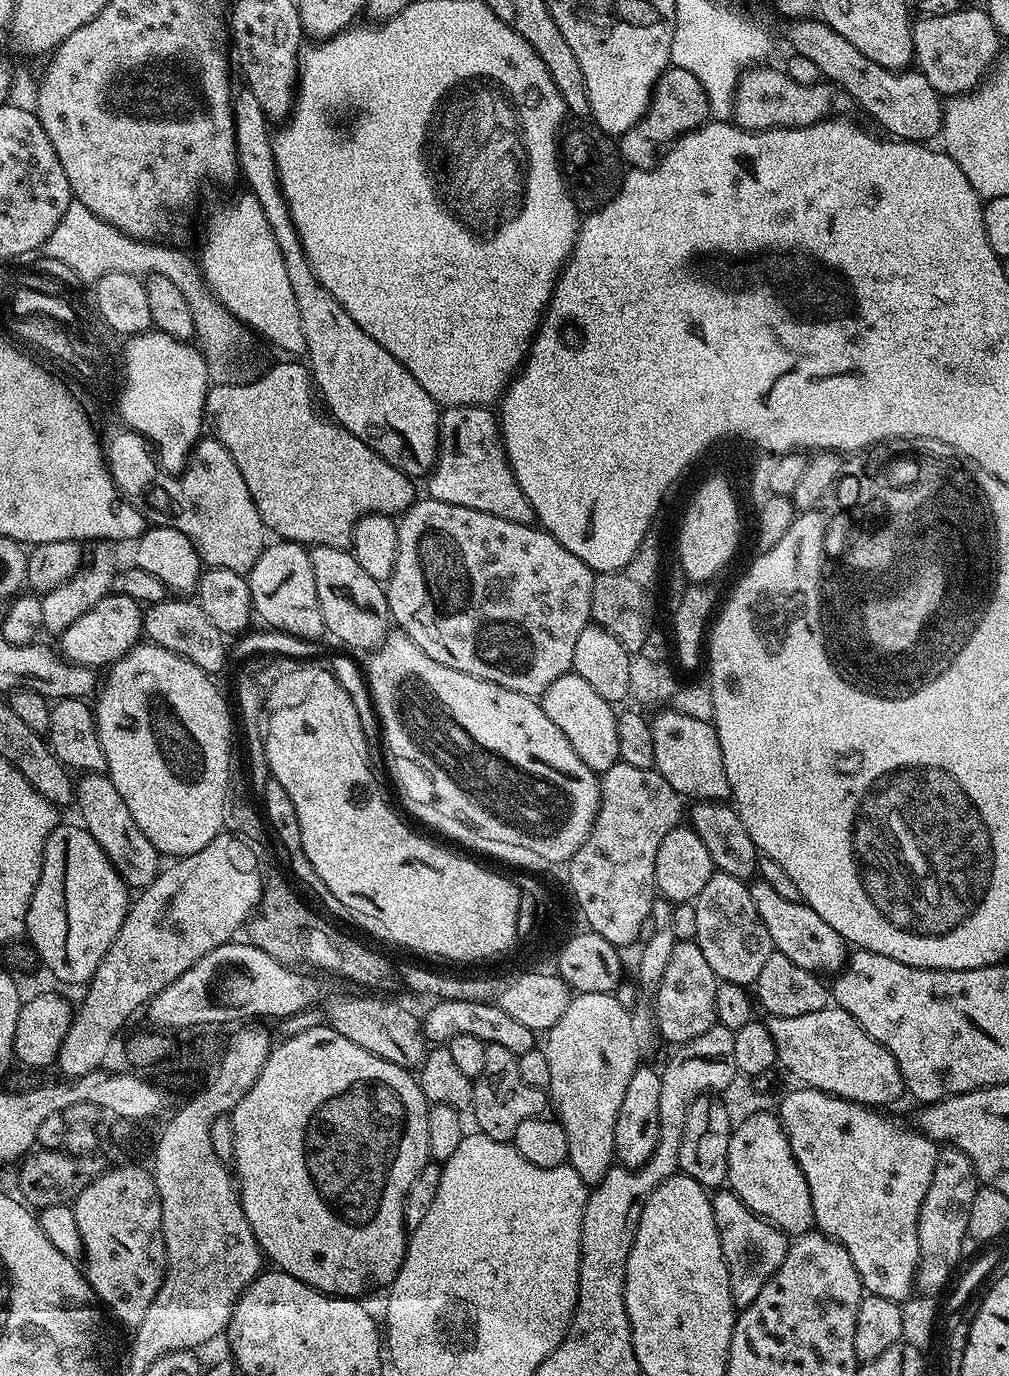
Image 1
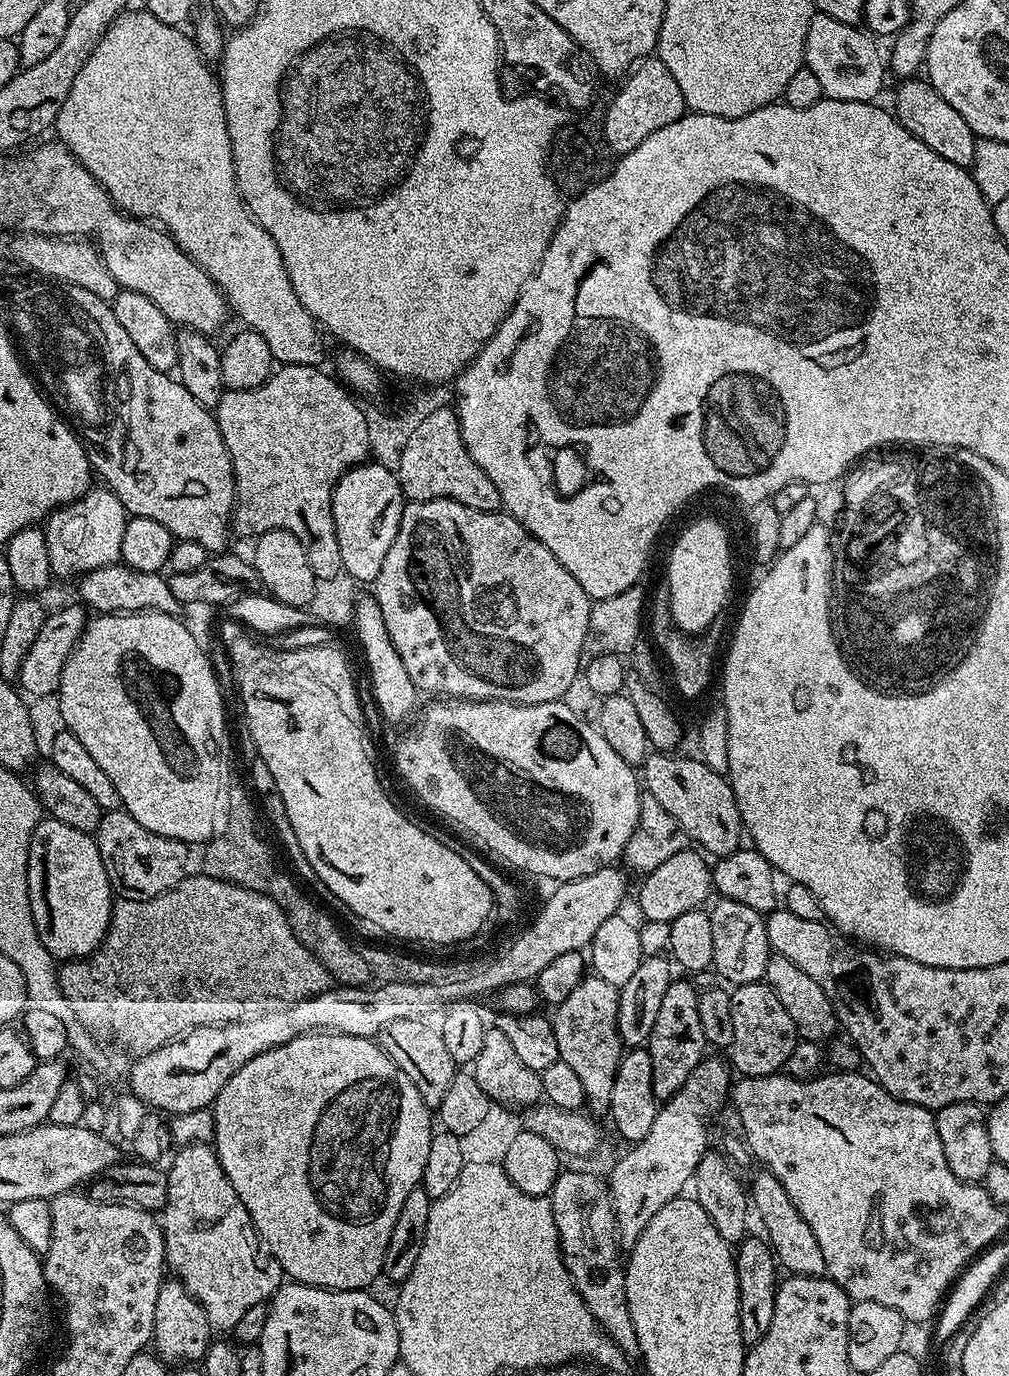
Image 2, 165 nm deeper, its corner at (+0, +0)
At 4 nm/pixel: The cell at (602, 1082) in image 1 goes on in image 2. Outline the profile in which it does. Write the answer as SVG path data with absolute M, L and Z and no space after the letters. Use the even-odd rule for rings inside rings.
M588 974L582 983L574 986L570 998L564 1001L570 1004L570 999L580 1000L576 1012L570 1012L566 1006L558 1004L554 1008L556 1016L551 1017L552 1029L558 1038L559 1060L566 1062L566 1066L570 1066L574 1074L578 1074L587 1107L604 1114L608 1110L610 1090L614 1090L616 1071L622 1055L620 1031L616 1028L620 994L618 988L604 980L601 975Z

